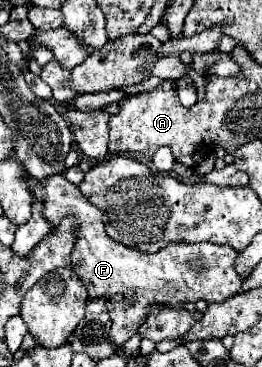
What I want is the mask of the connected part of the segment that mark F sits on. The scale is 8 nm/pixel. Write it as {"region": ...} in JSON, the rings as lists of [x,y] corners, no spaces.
{"region":[[[55,175],[43,183],[31,181],[31,189],[35,199],[45,203],[43,215],[49,219],[51,227],[59,225],[65,215],[77,217],[77,243],[71,253],[73,269],[79,281],[85,285],[89,297],[105,297],[107,307],[113,319],[111,339],[117,347],[129,341],[139,325],[145,321],[149,307],[155,303],[167,303],[171,307],[183,307],[185,301],[215,301],[221,303],[239,293],[243,285],[243,277],[235,269],[235,257],[239,255],[229,245],[215,243],[177,243],[167,245],[159,253],[143,253],[139,249],[125,247],[113,241],[105,233],[105,225],[101,219],[101,211],[91,205],[77,189],[77,185],[69,183],[63,175]]]}

